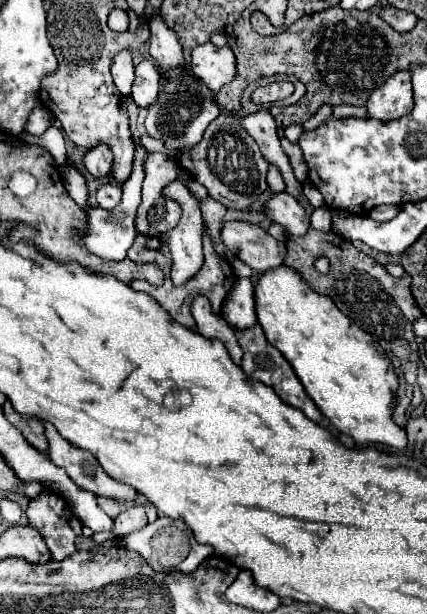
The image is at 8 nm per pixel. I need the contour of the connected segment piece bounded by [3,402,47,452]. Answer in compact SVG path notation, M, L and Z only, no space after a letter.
M5 402L3 410L5 410L5 418L25 436L25 440L33 448L37 448L39 452L47 452L47 438L45 438L43 422L27 422L27 418L19 418L19 414L15 414L15 410L9 402Z

